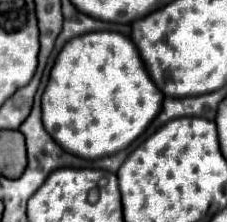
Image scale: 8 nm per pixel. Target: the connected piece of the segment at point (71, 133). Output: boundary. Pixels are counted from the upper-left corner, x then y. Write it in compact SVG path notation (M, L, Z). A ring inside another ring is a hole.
M89 32L69 40L51 68L49 84L41 98L43 126L65 152L95 160L127 148L137 136L141 136L159 114L161 102L163 94L157 92L157 86L153 86L135 44L127 36L117 32Z

